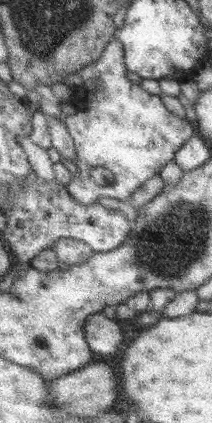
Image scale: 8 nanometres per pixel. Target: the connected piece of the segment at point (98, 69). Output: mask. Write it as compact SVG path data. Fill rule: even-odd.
M115 37L108 42L102 57L79 71L83 83L73 87L72 103L76 105L77 110L74 115L66 117L65 125L74 141L74 162L79 174L72 174L73 179L66 186L66 190L78 204L93 205L100 198L109 199L114 204L128 201L150 178L159 175L162 169L174 160L178 149L196 134L195 123L170 112L162 104L159 95L148 93L140 84L128 80L126 72L123 43ZM97 167L110 170L114 174L114 180L106 185L99 185L90 175L92 169Z

